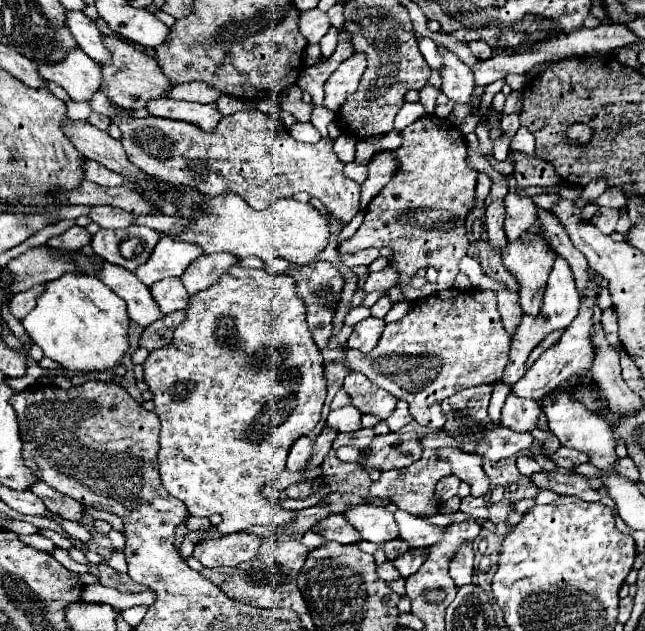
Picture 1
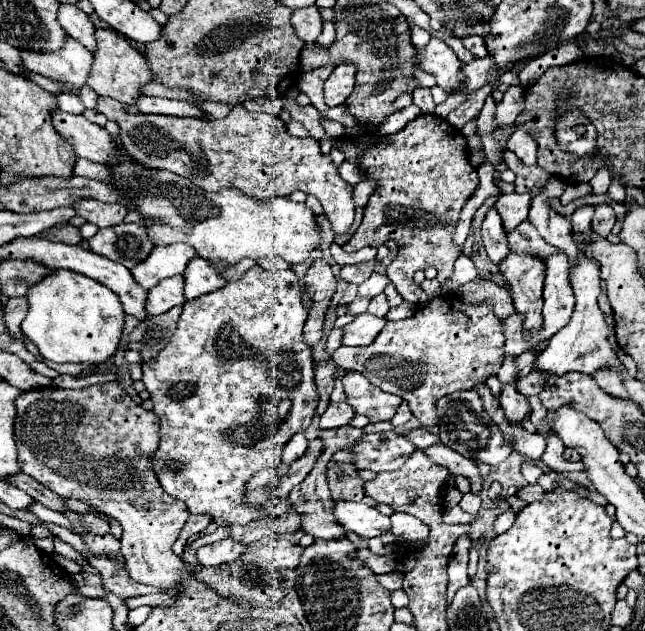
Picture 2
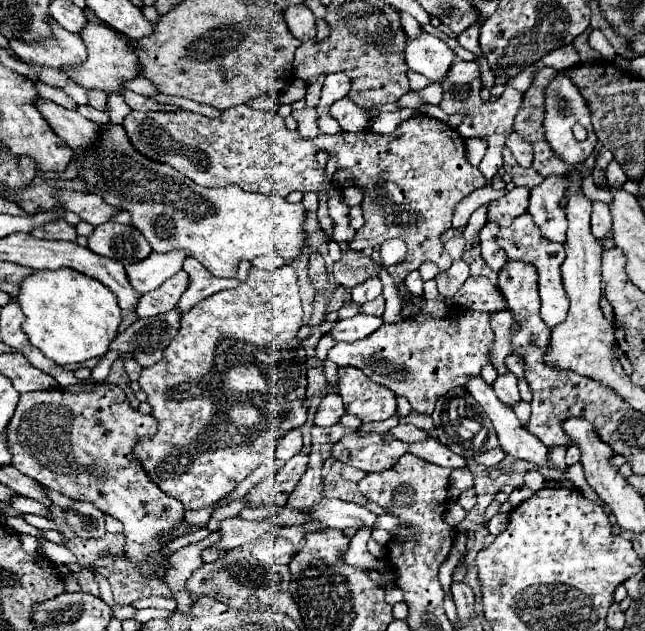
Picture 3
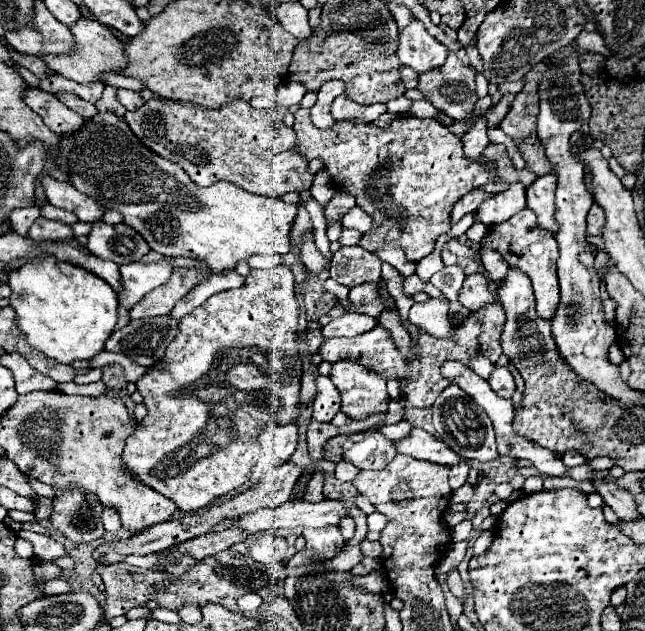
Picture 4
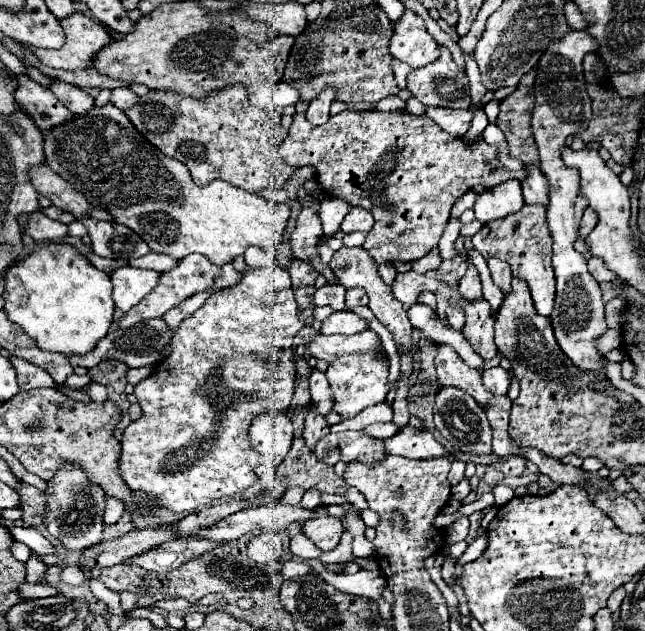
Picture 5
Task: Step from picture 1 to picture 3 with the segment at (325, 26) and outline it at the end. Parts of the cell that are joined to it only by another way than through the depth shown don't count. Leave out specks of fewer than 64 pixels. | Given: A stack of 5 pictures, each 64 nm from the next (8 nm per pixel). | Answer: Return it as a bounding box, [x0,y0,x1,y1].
[284,4,316,40]

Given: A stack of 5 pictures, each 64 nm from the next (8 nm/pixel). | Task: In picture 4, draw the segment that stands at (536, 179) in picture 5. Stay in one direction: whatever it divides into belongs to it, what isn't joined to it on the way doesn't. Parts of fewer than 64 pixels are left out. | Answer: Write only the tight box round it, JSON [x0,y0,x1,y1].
[526,174,558,236]

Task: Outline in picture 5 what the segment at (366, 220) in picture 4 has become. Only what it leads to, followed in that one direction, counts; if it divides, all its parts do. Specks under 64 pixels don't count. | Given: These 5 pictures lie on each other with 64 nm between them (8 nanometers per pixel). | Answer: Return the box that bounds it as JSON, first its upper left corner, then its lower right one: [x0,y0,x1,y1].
[342,207,374,232]

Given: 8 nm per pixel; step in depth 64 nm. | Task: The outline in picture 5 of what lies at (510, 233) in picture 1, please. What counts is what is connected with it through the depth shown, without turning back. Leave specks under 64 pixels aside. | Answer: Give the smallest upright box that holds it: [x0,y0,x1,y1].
[474,180,524,224]

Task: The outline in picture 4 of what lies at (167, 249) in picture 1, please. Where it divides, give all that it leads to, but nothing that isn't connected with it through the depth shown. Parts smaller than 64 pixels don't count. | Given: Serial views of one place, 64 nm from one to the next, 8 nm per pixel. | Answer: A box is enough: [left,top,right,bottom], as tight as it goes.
[120,260,174,308]

